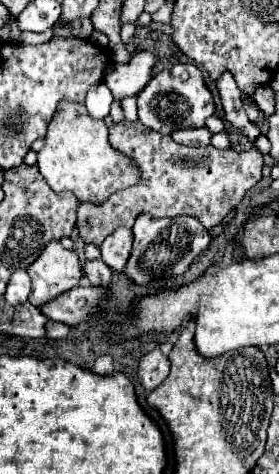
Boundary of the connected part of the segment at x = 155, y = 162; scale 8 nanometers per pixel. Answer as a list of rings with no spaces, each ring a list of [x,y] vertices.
[[[127,120],[109,126],[109,144],[141,170],[141,178],[135,186],[113,192],[103,204],[79,204],[77,230],[79,238],[87,244],[99,246],[119,226],[131,228],[135,216],[143,212],[151,216],[195,216],[211,230],[261,180],[263,156],[257,148],[247,152],[235,152],[231,148],[217,150],[215,146],[189,148],[175,144],[169,136],[143,128],[139,122]]]

